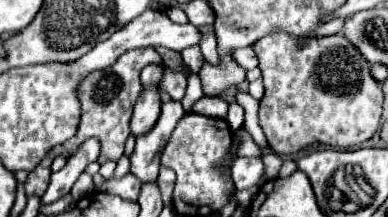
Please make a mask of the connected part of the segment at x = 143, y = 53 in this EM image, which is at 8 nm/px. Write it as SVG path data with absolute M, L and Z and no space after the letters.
M139 48L139 50L129 50L127 54L123 54L121 58L117 58L117 62L113 66L107 66L103 70L95 70L91 76L87 76L81 84L79 84L79 98L81 98L81 122L77 126L77 134L73 138L69 138L65 144L55 146L51 152L47 152L47 158L43 162L39 162L39 166L35 170L29 172L27 182L25 182L25 190L27 196L29 194L37 194L41 196L47 190L49 184L49 176L51 176L51 162L57 156L69 156L73 154L83 140L87 138L97 138L101 144L101 154L99 154L99 164L107 162L107 160L119 160L123 156L123 148L125 148L125 140L129 136L129 120L133 114L133 106L139 98L139 92L143 90L143 84L139 80L139 72L143 70L143 66L151 64L151 62L161 62L161 54L155 48Z

